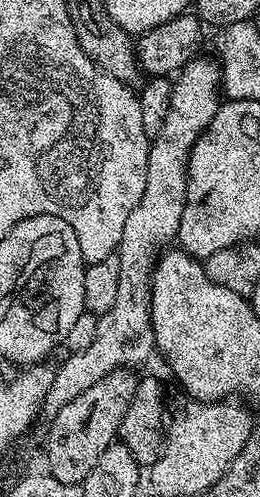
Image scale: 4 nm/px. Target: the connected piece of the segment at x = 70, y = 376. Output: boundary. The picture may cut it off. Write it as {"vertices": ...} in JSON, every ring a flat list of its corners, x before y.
{"vertices":[[194,59,176,74,173,81,173,90,169,98,171,99,171,107,167,107,167,119,163,122,163,127,159,127,159,135,155,135,151,139,149,147,149,158,147,159,147,187,143,187,143,199,139,199,139,203,135,207,135,211,131,211,131,216,127,218,127,224,123,226,123,239,121,245,117,248,116,255,119,259,119,288,118,296,115,298,115,307,111,307,111,311,100,314,97,317,97,326,95,327,95,339,92,340,89,347,79,350,77,352,70,352,66,361,56,366,53,374,53,382,51,383,51,389,47,391,45,396,45,404,43,406,46,414,52,415,57,413,61,407,75,399,77,395,86,391,92,384,99,382,104,376,107,376,111,372,117,370,124,370,126,367,135,367,133,365,141,365,149,356,154,356,155,346,153,343,153,328,151,327,151,291,149,290,149,282,153,275,153,267,159,256,159,254,170,244,171,239,176,238,179,231,179,223,183,219,183,207,185,206,185,200,187,199,187,179,189,178,189,156,191,151,195,147,195,143,199,139,199,135,203,135,203,131,211,123,211,119,215,119,217,114,217,108,223,104,223,93,221,88,221,71,216,60,213,61,201,61,202,59]]}

